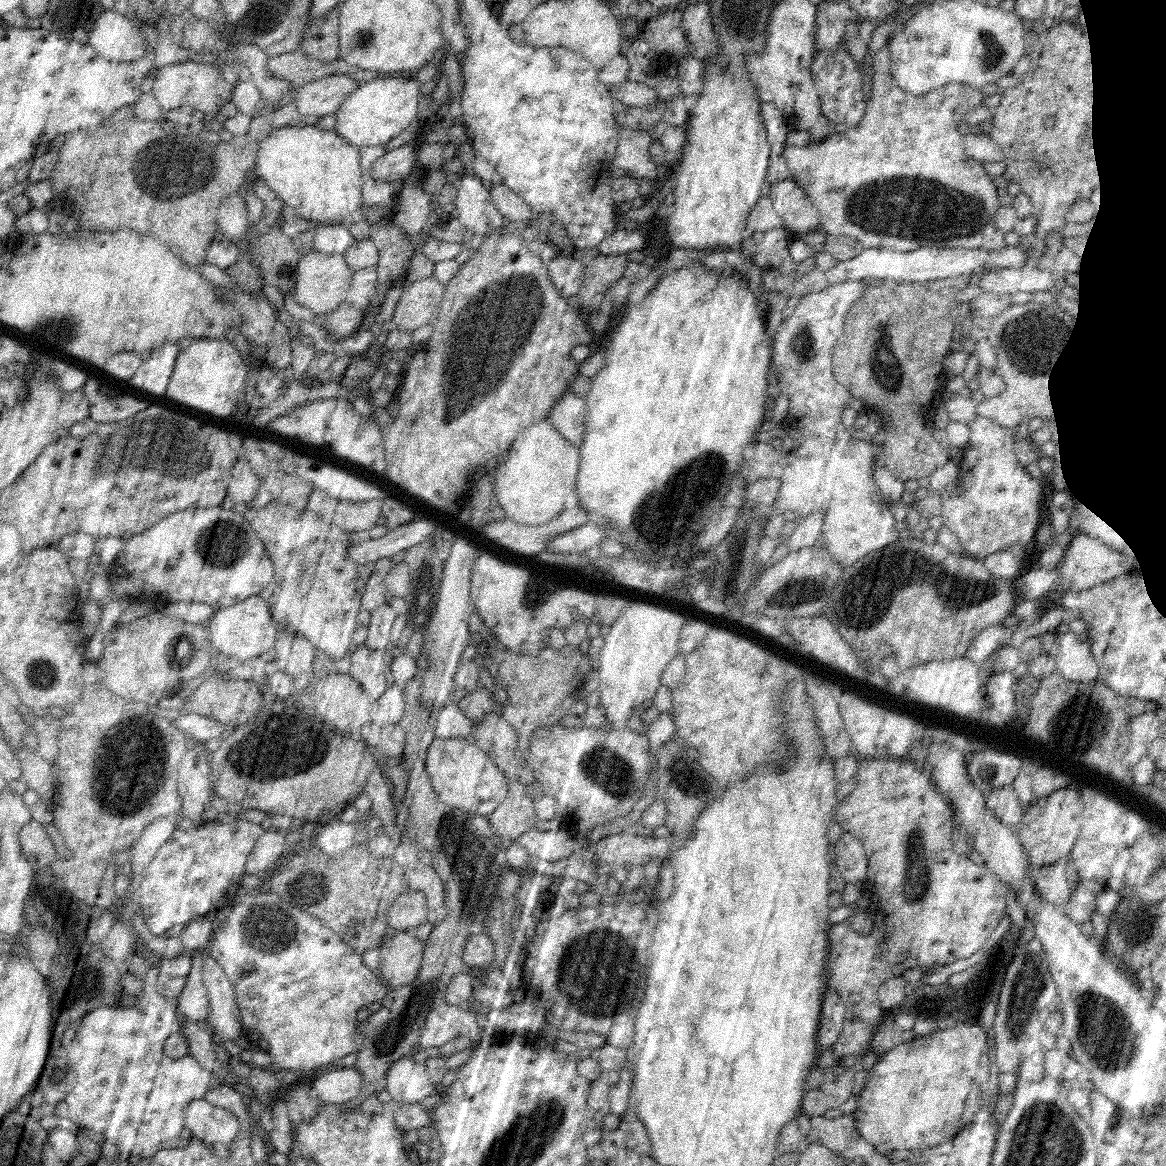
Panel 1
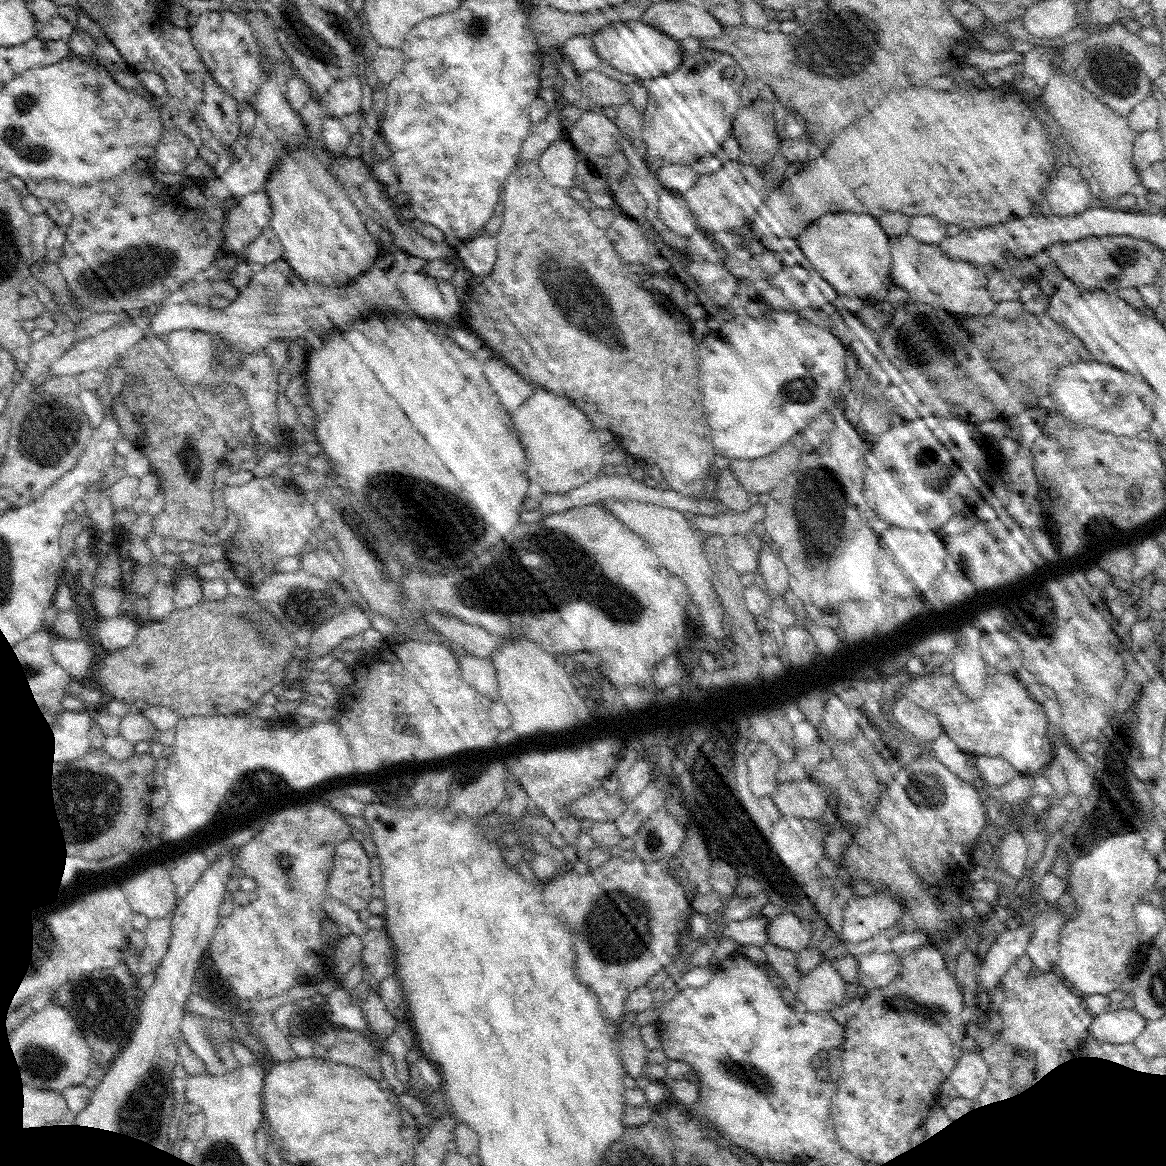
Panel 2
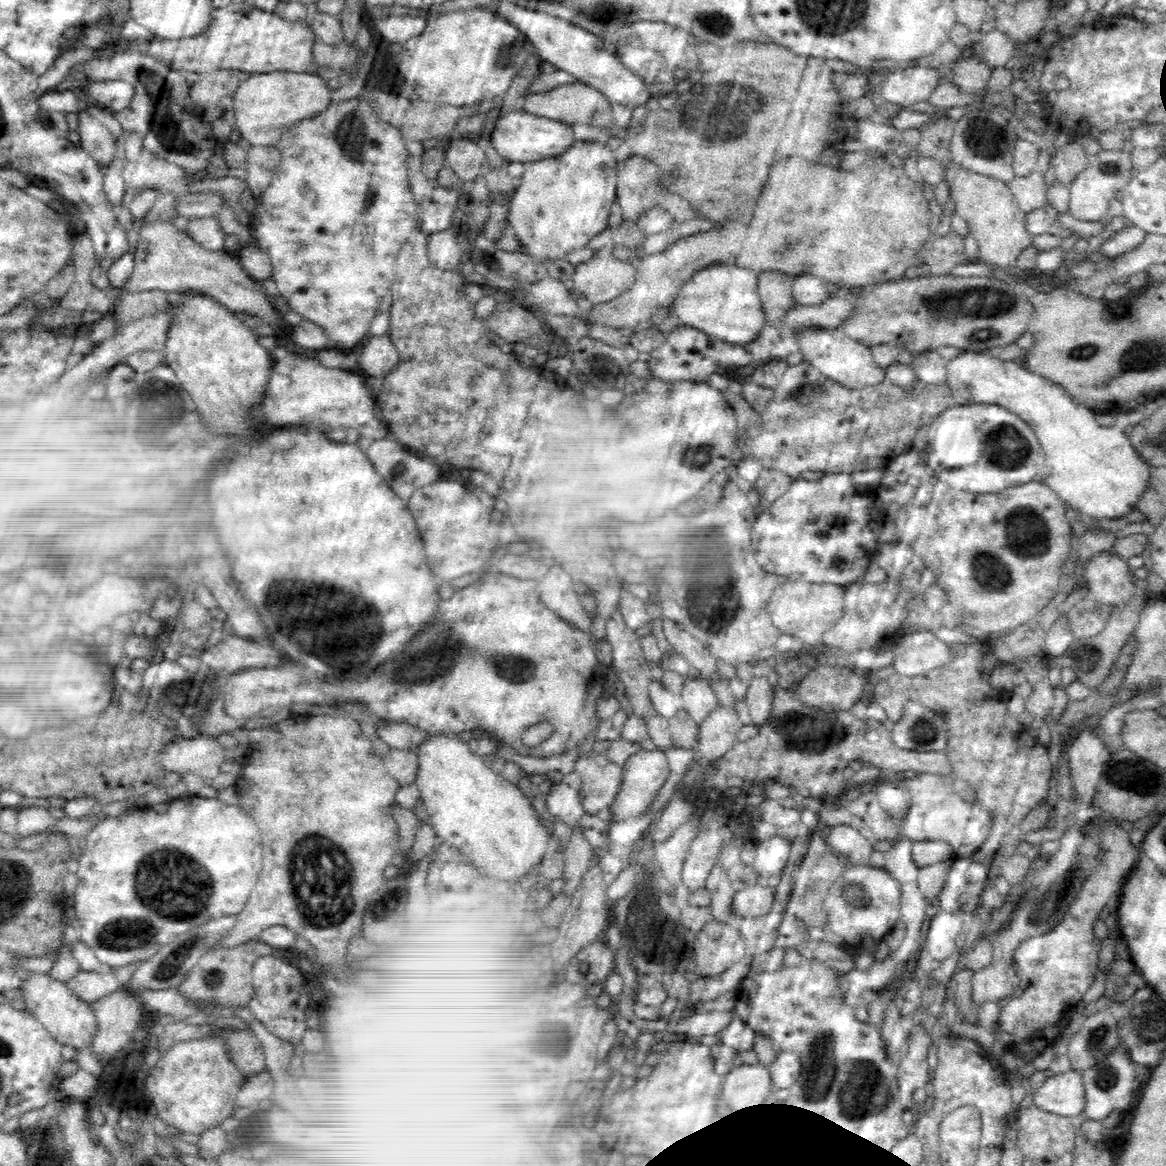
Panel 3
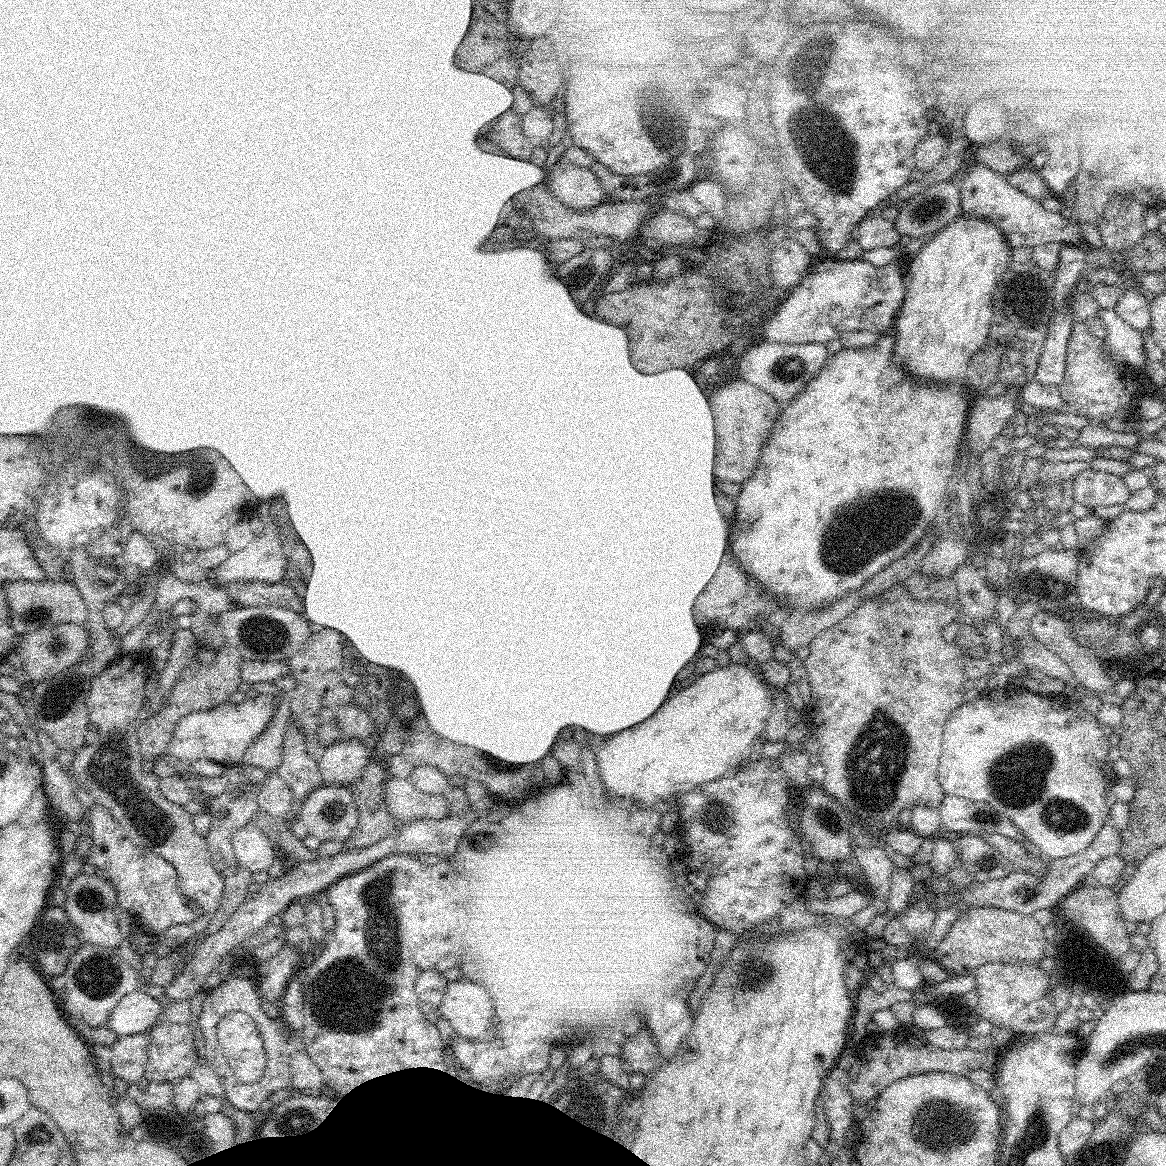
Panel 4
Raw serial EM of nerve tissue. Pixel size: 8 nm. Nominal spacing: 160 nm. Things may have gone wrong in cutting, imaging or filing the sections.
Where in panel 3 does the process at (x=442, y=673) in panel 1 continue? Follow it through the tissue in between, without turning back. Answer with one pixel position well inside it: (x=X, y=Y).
(x=556, y=592)

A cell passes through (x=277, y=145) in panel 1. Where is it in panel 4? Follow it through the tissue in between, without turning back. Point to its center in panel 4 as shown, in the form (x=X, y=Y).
(x=621, y=116)

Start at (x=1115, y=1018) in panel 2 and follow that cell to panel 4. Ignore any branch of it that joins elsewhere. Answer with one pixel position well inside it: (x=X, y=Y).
(x=137, y=1012)

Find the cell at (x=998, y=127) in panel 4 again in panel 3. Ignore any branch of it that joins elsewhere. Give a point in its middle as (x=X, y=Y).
(x=207, y=233)

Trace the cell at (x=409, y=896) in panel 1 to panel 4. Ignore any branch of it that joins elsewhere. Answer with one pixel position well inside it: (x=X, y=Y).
(x=405, y=802)

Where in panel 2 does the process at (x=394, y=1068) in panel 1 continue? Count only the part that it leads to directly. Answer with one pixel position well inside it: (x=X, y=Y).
(x=822, y=990)

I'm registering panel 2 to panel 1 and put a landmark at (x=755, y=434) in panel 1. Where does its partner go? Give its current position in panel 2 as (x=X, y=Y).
(x=335, y=450)

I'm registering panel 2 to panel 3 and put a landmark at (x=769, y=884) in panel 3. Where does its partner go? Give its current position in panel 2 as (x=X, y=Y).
(x=842, y=777)

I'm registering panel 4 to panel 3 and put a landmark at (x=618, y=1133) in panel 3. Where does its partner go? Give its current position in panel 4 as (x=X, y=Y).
(x=589, y=1033)

